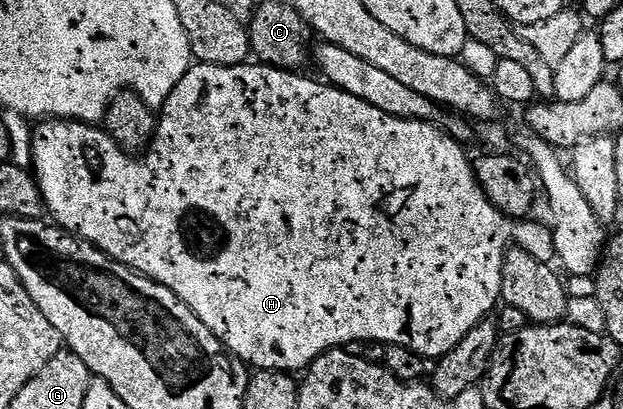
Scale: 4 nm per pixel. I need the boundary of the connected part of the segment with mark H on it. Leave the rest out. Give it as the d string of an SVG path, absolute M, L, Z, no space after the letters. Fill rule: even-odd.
M194 63L190 65L187 75L183 75L183 79L179 79L175 91L171 91L171 95L161 106L157 117L157 130L154 131L153 140L149 142L149 148L144 150L143 155L134 155L122 149L115 143L115 139L109 137L104 128L98 127L96 124L64 119L42 120L38 124L41 126L36 126L33 129L31 169L45 200L48 216L62 229L67 230L75 237L81 237L87 243L91 243L96 249L106 253L113 261L123 263L128 269L142 273L144 277L150 277L155 283L170 289L216 335L238 362L249 367L254 365L252 367L254 370L294 371L293 369L298 369L298 371L304 371L312 365L316 357L322 357L329 350L342 347L351 340L382 341L385 345L402 345L415 351L420 357L440 359L446 353L450 353L463 340L467 331L471 331L471 327L486 320L494 312L492 303L485 301L485 209L487 210L487 202L485 192L479 187L477 177L473 173L473 161L461 150L464 149L462 142L448 136L445 129L436 124L428 121L399 119L395 115L387 115L383 111L379 111L379 107L371 107L371 103L363 103L363 99L355 99L355 95L345 93L341 89L334 89L332 85L322 83L320 80L317 80L318 82L312 81L309 77L301 76L305 75L288 69L274 69L272 65L264 63L246 63L235 67L215 67L214 65Z

